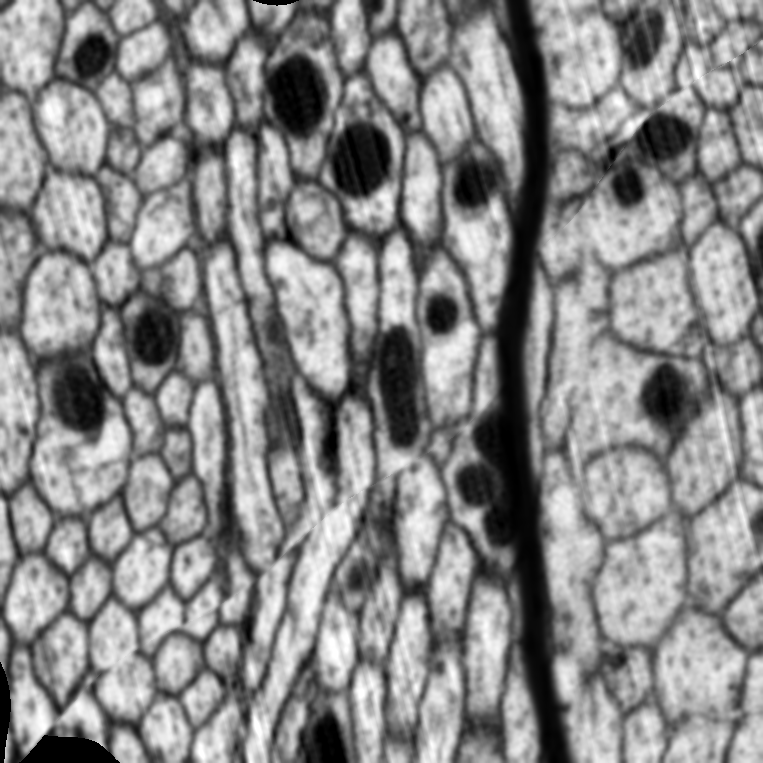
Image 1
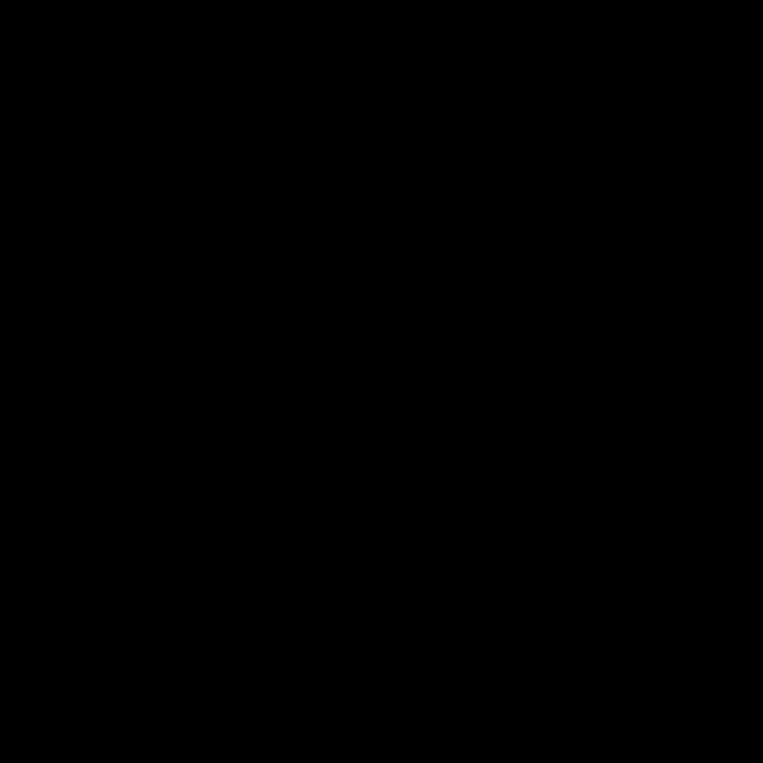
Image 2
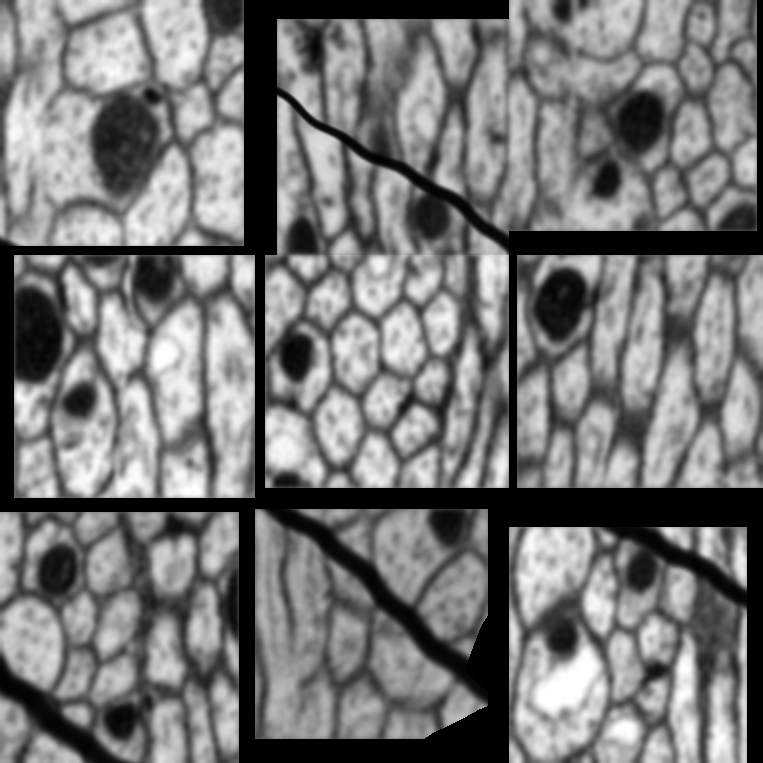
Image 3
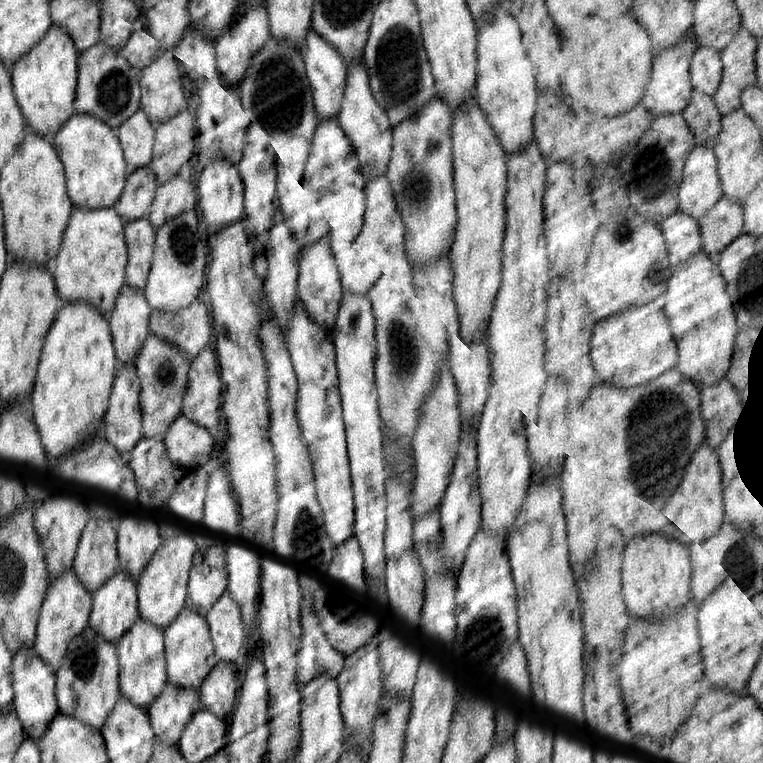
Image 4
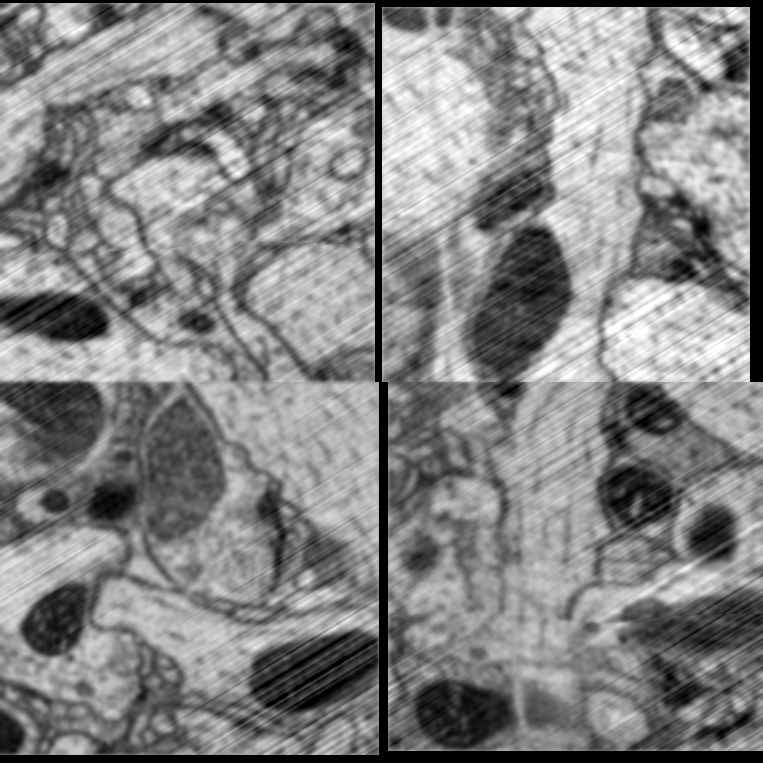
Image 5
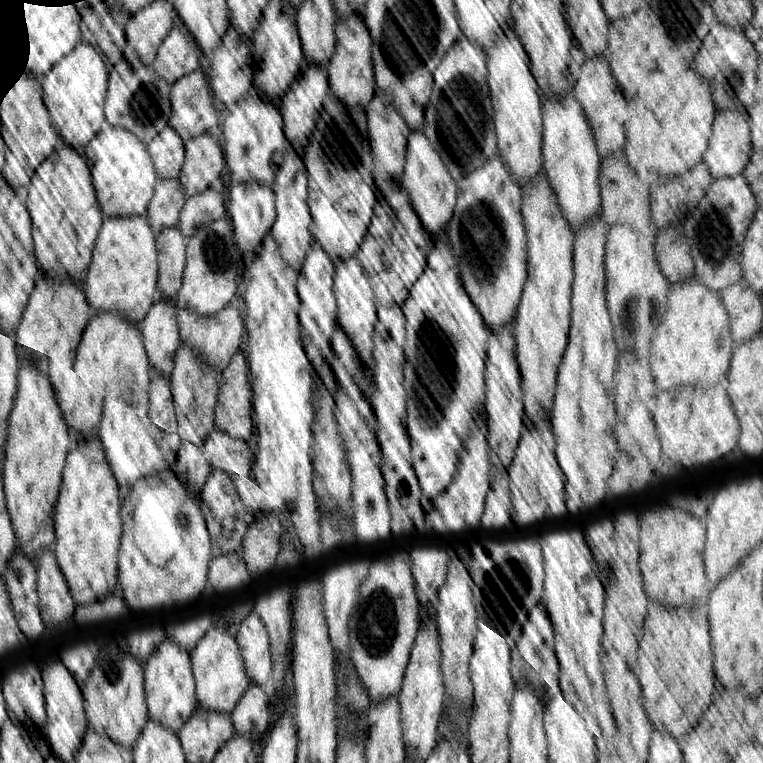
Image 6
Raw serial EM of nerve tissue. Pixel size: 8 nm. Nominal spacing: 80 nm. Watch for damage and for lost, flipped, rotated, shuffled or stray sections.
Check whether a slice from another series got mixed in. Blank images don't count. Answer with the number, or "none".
5

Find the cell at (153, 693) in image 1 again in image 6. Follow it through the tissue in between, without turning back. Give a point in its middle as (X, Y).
(158, 760)

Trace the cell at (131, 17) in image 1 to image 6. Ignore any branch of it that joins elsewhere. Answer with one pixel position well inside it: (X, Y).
(177, 57)

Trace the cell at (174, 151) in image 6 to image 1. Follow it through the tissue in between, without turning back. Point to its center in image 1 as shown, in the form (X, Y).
(114, 94)

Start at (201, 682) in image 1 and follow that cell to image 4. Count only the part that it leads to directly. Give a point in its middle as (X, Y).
(203, 737)

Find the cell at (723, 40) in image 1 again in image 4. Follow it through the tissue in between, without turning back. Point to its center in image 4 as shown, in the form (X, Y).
(740, 57)

